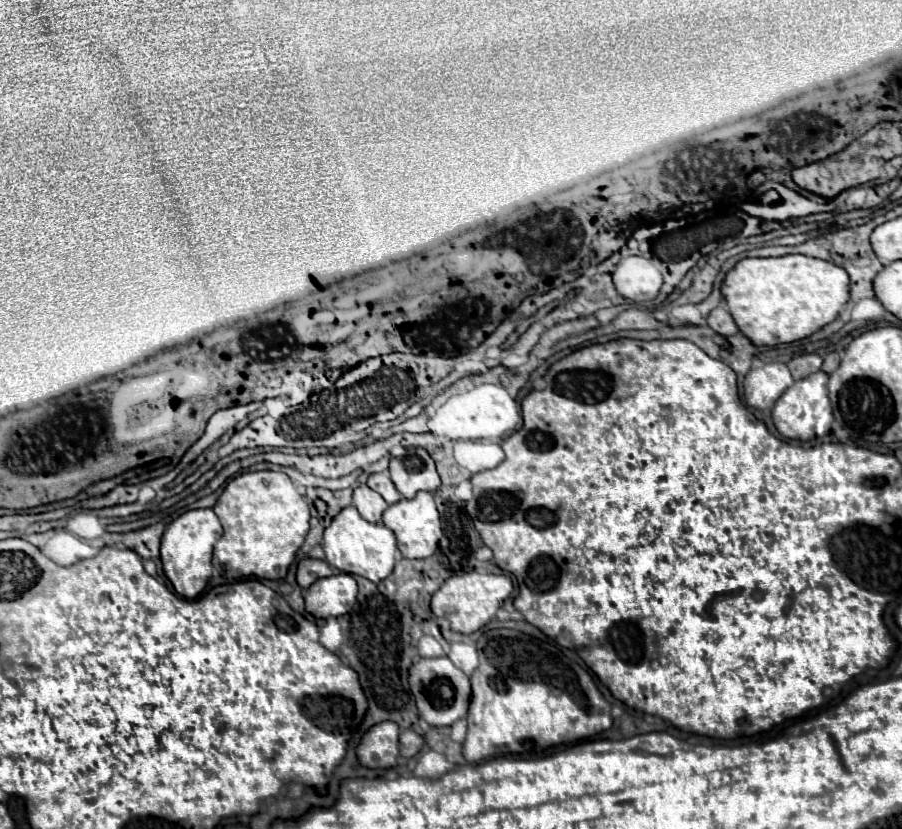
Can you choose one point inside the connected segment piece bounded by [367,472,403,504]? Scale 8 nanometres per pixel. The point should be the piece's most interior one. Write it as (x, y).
(381, 482)

